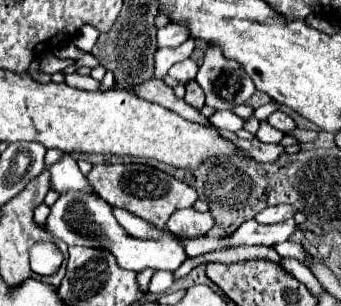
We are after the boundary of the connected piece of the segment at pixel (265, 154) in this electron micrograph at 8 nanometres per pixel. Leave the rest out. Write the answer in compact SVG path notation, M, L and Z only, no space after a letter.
M223 131L223 133L225 133L225 137L231 137L231 141L235 141L235 145L239 145L239 149L243 149L255 161L267 161L267 163L269 161L277 161L285 153L285 147L283 145L263 143L257 137L253 137L251 141L239 141L235 137L235 133L229 133L229 131Z

